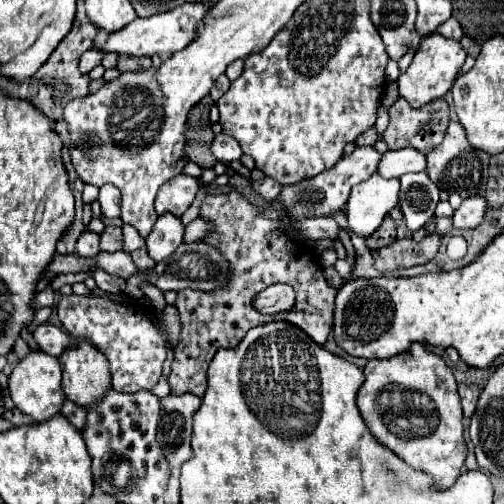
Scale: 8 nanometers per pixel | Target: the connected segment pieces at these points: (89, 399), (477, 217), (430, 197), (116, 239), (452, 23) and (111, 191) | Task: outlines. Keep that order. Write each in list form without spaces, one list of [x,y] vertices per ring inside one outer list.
[[[80,340],[76,348],[66,350],[60,356],[60,364],[66,398],[84,410],[96,406],[112,388],[108,360],[104,360],[92,344],[86,344],[86,340]]]
[[[470,196],[466,198],[460,208],[454,212],[454,228],[460,230],[472,230],[482,224],[484,212],[486,212],[486,200],[482,196]]]
[[[426,172],[404,174],[400,182],[400,210],[408,230],[418,230],[434,216],[434,208],[440,202],[440,190]]]
[[[108,226],[102,236],[100,236],[100,250],[102,252],[118,252],[122,250],[122,228],[116,228],[116,226]]]
[[[456,18],[446,20],[436,32],[442,34],[442,36],[446,36],[446,38],[452,38],[452,40],[460,40],[462,38],[462,28],[460,28],[460,24],[458,24]]]
[[[106,184],[100,188],[98,202],[102,206],[102,214],[106,218],[116,218],[120,216],[120,192],[112,184]]]

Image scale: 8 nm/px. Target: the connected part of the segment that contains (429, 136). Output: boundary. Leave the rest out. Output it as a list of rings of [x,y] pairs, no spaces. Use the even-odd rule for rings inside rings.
[[[400,98],[388,112],[390,112],[390,126],[382,138],[388,142],[390,150],[402,150],[402,148],[412,146],[420,150],[422,154],[428,154],[442,142],[446,124],[450,122],[446,100],[434,100],[426,108],[410,108],[410,104],[406,104],[406,100]]]

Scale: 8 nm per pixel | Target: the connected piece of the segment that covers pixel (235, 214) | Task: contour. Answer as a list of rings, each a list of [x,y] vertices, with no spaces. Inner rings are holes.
[[[240,192],[230,194],[208,194],[200,204],[200,218],[208,222],[208,234],[202,238],[204,244],[214,246],[228,262],[226,286],[200,292],[200,290],[178,290],[176,310],[180,316],[180,342],[174,350],[174,362],[170,366],[168,384],[174,396],[206,392],[206,372],[210,360],[220,348],[234,348],[250,328],[268,322],[288,322],[304,332],[318,328],[318,336],[310,336],[316,344],[324,344],[332,328],[332,312],[336,288],[328,284],[324,268],[306,244],[290,240],[280,228],[280,212],[250,204]],[[270,284],[290,284],[296,290],[296,304],[290,312],[264,316],[252,308],[252,296],[268,288]]]

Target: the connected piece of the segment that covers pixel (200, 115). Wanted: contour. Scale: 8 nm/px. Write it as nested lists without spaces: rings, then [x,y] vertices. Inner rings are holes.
[[[206,96],[202,102],[198,102],[190,114],[188,114],[188,128],[186,128],[186,156],[196,162],[200,168],[214,168],[218,162],[210,150],[214,132],[212,124],[208,120],[208,112],[212,106],[212,98]]]

